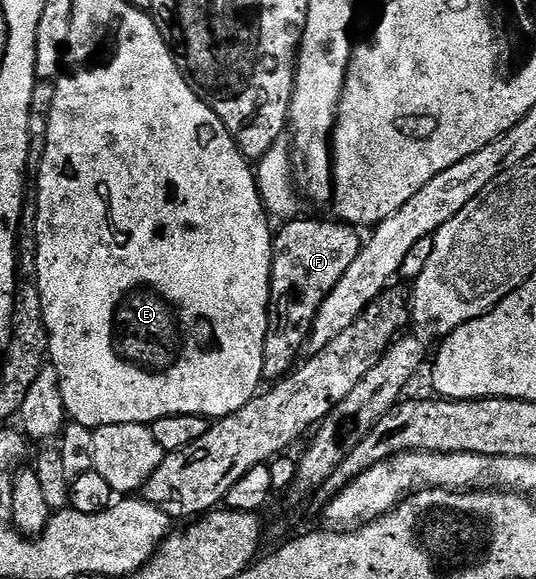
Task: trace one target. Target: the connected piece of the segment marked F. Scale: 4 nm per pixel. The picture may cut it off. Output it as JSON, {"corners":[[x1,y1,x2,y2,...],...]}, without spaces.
{"corners":[[297,217,285,222,281,226,284,228,281,231,279,228,272,240,272,280,270,281,270,301,268,302,268,328,262,357,264,379,268,381,283,379,289,371,297,366,308,342,308,334,312,331,314,317,318,317,318,309,322,305,322,301,326,301,326,297,332,292,334,285,338,285,338,281,342,281,342,273,346,273,346,269,350,269,354,257,358,257,362,246,362,235,361,239,359,235,361,232,355,226,343,221,333,221,331,218,329,218,330,220,304,218]]}

